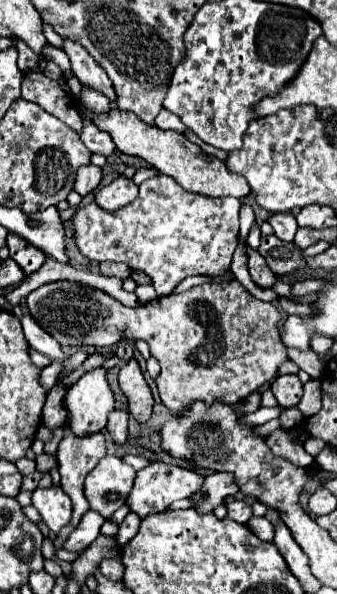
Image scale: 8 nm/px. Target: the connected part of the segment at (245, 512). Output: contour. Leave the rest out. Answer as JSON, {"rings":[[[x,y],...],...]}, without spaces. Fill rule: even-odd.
{"rings":[[[232,501],[232,503],[228,503],[226,507],[228,507],[228,519],[232,519],[232,521],[236,521],[236,523],[246,525],[248,519],[252,517],[252,509],[250,509],[250,505],[244,503],[244,501]]]}

